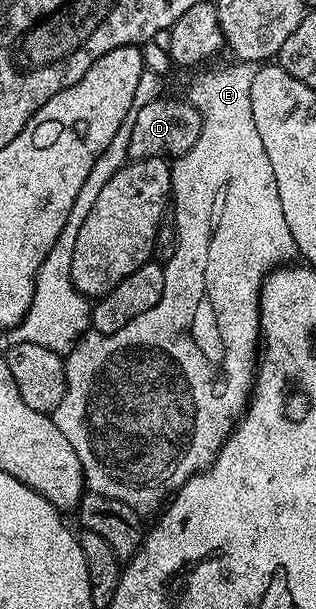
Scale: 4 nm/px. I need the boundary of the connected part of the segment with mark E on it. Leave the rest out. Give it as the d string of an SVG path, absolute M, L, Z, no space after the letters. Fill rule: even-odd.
M253 63L232 64L227 66L226 69L217 69L214 73L199 74L194 79L193 86L190 87L189 94L187 94L189 104L201 114L201 134L199 135L199 139L195 139L193 146L183 156L176 158L171 165L171 212L175 219L175 227L177 228L177 246L175 247L175 255L171 255L171 259L164 262L163 299L159 299L159 303L155 303L155 307L151 307L151 311L143 311L143 315L138 315L136 319L131 319L131 323L127 323L127 327L123 327L123 331L115 331L114 333L95 333L90 331L85 336L79 338L77 346L64 358L66 391L62 402L59 403L57 409L51 414L54 423L59 427L59 431L63 431L63 435L67 435L67 443L71 443L75 455L79 455L79 463L83 467L83 475L85 476L85 484L88 492L98 493L99 495L111 495L111 499L119 499L119 503L127 503L127 507L131 507L136 513L142 515L148 515L148 513L153 512L153 514L156 514L170 500L171 495L176 493L183 483L187 483L189 477L194 477L202 469L206 469L208 465L211 465L213 460L219 455L219 451L225 445L225 440L229 438L229 434L232 433L233 428L241 420L245 410L248 409L249 399L253 391L253 382L259 364L261 285L274 269L280 269L290 264L298 256L295 239L291 239L291 227L287 227L287 219L283 219L283 203L279 203L279 187L275 187L275 171L271 171L271 162L267 160L267 150L263 148L263 139L259 139L259 131L255 127L255 115L251 115L251 79L255 79L255 71L258 66Z

